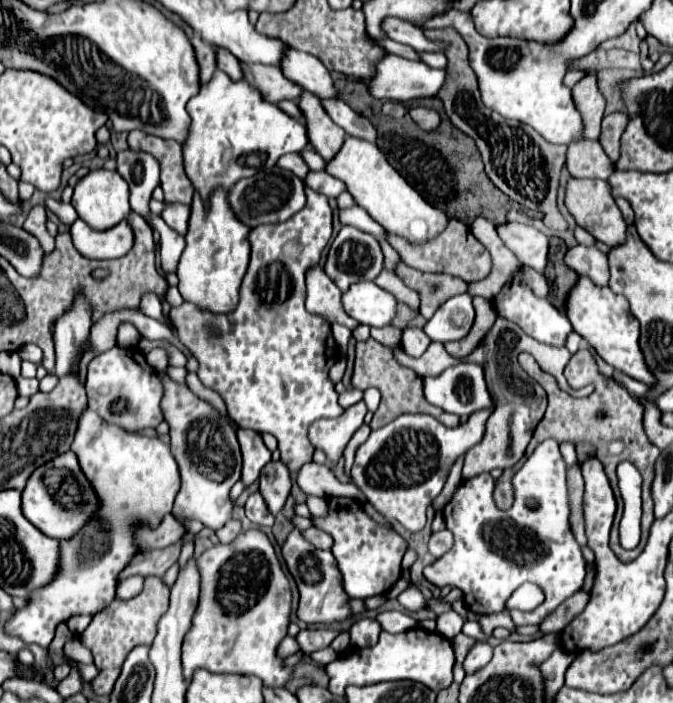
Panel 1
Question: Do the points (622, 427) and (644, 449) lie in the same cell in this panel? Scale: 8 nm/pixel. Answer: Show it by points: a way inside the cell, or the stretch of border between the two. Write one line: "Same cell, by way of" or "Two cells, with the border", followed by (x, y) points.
Same cell, by way of (637, 435)

